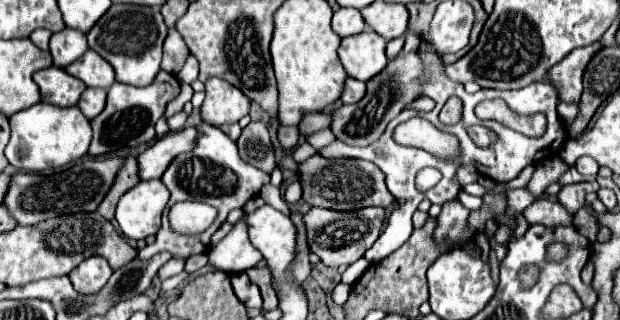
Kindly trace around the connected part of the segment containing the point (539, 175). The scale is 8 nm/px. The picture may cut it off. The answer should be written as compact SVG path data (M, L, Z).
M547 159L545 163L539 163L531 181L527 183L527 191L535 197L541 197L545 187L555 183L567 169L569 165L565 165L561 159Z

